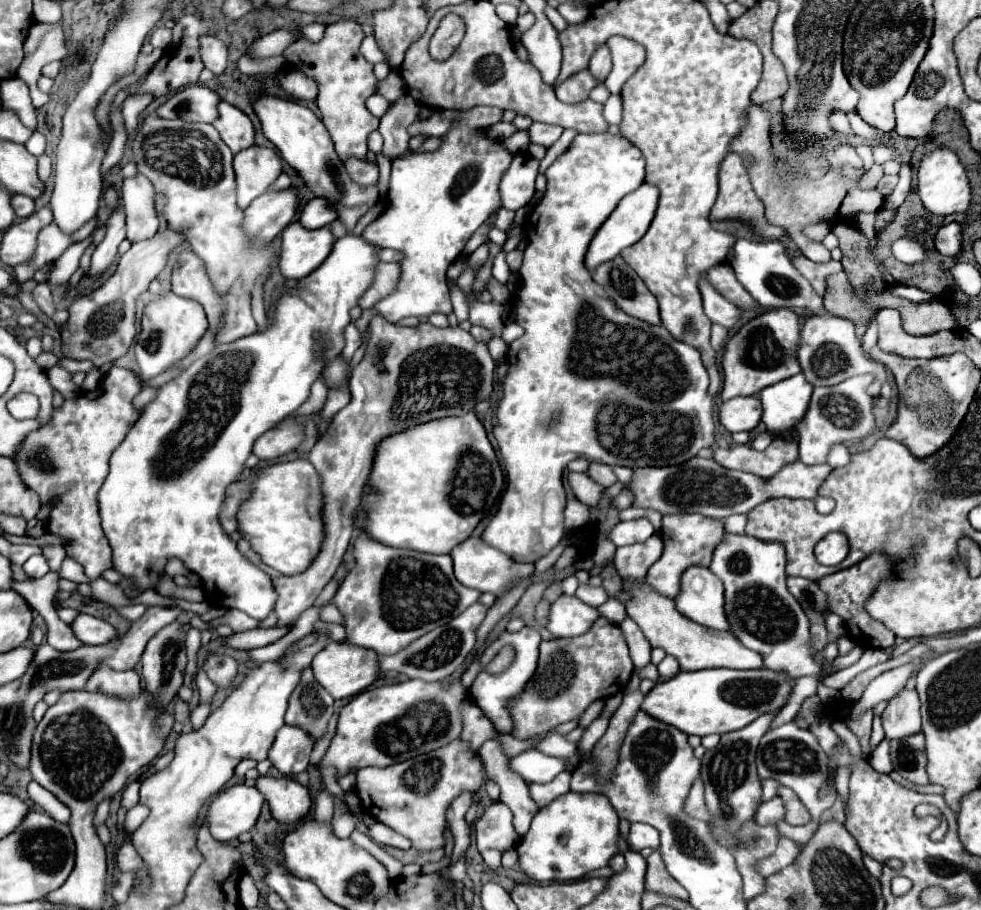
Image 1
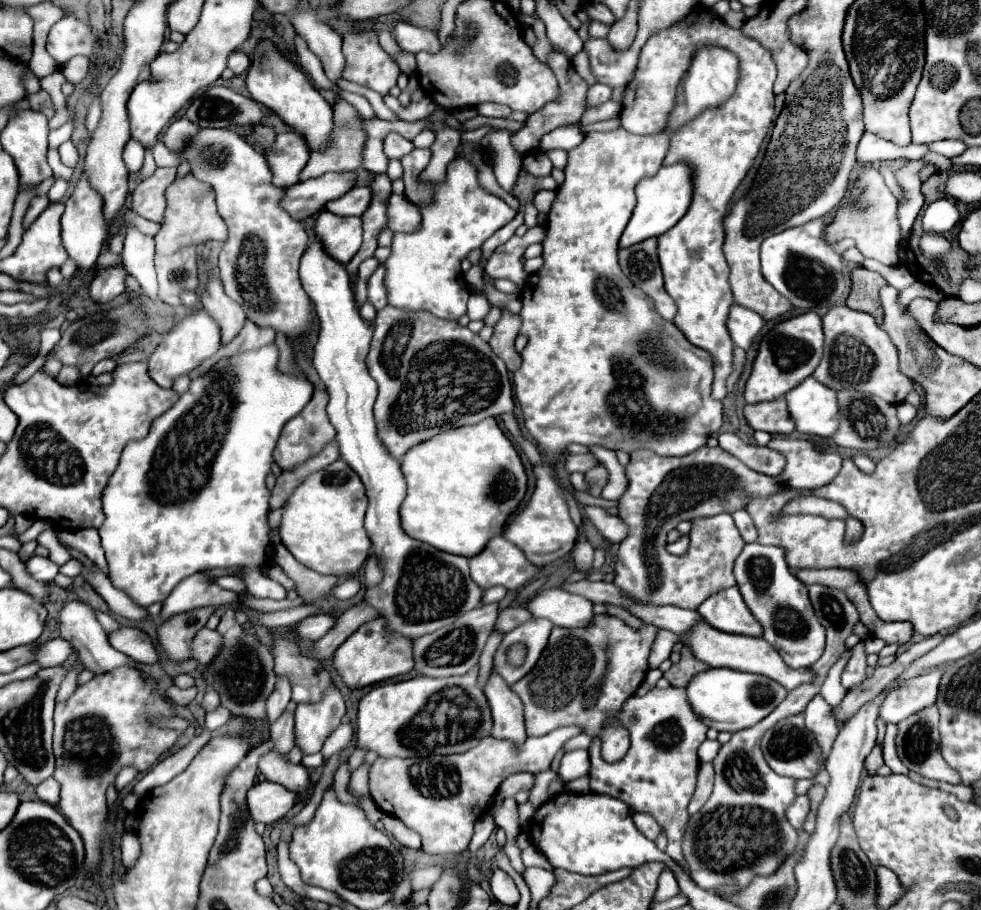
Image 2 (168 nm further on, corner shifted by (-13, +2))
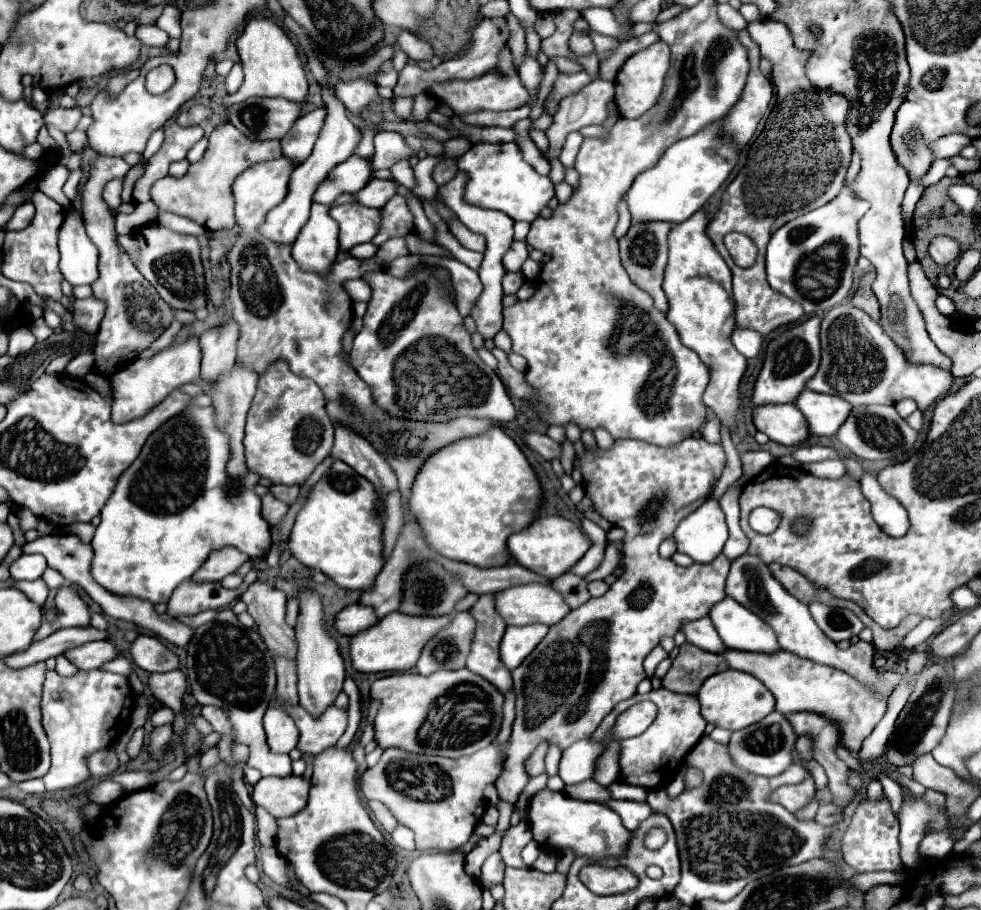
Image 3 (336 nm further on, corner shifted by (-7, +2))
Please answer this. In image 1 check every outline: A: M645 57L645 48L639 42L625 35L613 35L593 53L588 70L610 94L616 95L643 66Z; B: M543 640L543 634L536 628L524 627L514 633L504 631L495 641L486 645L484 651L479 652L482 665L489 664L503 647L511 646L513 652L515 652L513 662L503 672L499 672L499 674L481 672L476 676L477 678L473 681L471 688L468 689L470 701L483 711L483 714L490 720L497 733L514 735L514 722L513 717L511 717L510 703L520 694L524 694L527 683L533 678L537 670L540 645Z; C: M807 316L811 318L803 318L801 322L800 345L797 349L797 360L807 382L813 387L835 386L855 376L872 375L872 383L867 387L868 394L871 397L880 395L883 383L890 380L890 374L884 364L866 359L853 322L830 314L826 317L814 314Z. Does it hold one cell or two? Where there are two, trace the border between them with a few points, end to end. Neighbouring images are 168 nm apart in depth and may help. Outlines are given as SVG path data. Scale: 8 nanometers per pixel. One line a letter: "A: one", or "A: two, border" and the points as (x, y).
A: two, border (606, 43), (605, 45), (611, 59), (611, 69), (603, 82)
B: one
C: one

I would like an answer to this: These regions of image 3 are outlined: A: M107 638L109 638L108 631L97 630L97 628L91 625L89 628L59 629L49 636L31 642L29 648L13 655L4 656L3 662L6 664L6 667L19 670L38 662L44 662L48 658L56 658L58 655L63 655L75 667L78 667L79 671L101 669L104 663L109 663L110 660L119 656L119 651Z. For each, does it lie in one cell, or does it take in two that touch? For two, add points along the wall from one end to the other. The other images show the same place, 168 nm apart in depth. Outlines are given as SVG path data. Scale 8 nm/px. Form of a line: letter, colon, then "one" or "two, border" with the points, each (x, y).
A: two, border (107, 639), (92, 640), (81, 643), (78, 646), (68, 647), (63, 654)

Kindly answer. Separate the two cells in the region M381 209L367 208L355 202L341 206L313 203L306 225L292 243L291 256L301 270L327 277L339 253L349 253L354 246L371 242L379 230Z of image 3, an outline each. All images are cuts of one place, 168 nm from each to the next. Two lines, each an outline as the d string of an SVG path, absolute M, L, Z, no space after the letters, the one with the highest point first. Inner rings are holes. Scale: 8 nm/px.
M351 202L341 206L333 205L329 209L329 215L339 227L339 251L348 254L354 246L371 242L378 233L381 209Z
M312 204L310 217L291 249L291 256L301 270L320 277L327 277L340 253L339 227L329 215L330 207Z

